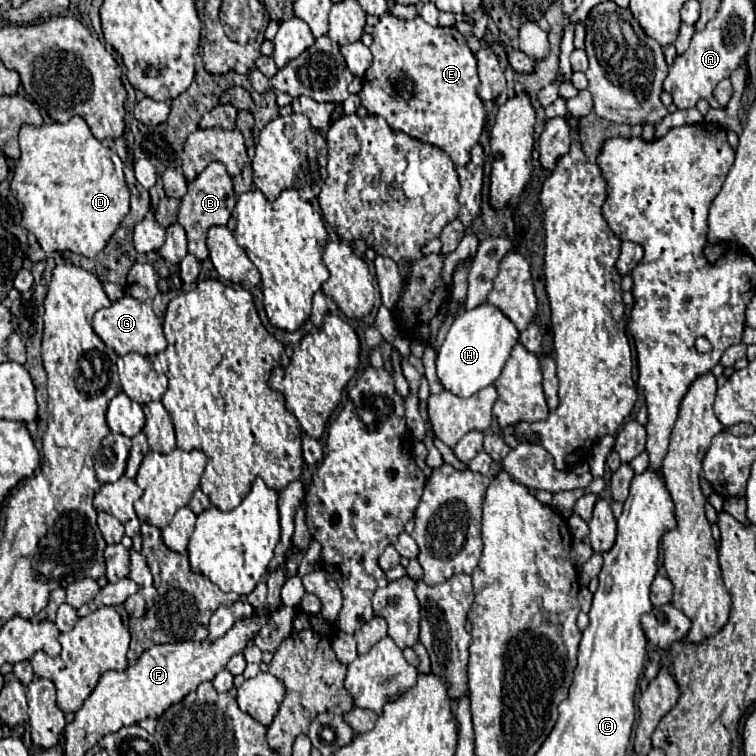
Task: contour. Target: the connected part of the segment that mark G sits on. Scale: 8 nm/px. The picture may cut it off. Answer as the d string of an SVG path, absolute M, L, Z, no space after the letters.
M125 294L117 302L113 302L109 308L101 308L99 312L95 312L93 330L119 356L125 356L129 352L151 356L151 354L157 354L157 352L165 350L165 346L167 346L167 340L165 340L165 334L163 334L163 326L157 320L151 304L135 300L129 294Z

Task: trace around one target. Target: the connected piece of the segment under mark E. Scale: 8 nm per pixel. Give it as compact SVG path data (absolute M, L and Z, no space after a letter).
M387 12L375 24L373 44L369 48L373 54L373 64L365 72L363 88L359 92L361 104L367 108L367 112L381 116L395 132L405 132L411 138L439 146L449 154L455 166L467 164L469 152L479 142L485 126L485 106L477 96L477 60L463 34L457 28L431 26L421 16L413 20L399 20Z

